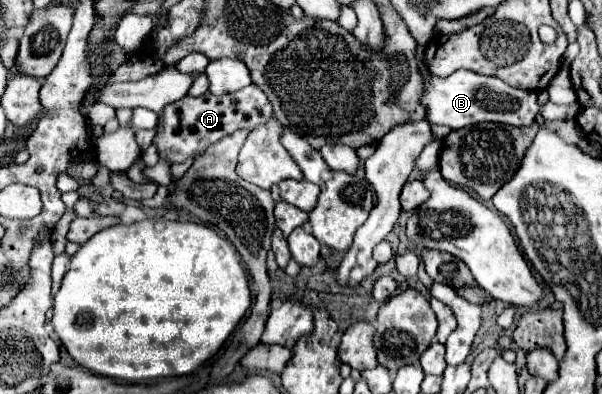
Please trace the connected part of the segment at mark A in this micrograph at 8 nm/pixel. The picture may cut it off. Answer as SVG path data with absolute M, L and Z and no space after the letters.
M255 84L225 96L213 96L209 92L197 98L185 96L163 108L165 130L153 138L153 144L159 148L159 156L163 160L171 164L185 162L187 158L195 158L197 154L203 154L209 144L221 140L223 136L229 136L239 128L253 130L255 126L265 124L271 116L273 116L271 104L263 94L263 90L257 88Z

